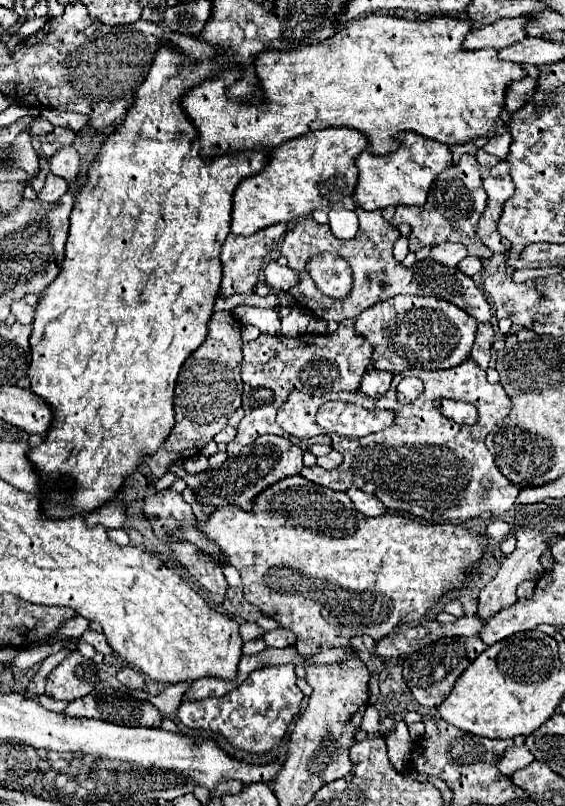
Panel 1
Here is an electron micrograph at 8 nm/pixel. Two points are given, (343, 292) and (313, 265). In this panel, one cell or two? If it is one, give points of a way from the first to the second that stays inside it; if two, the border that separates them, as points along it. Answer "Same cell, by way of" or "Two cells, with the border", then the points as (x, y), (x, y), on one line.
Same cell, by way of (330, 291)

